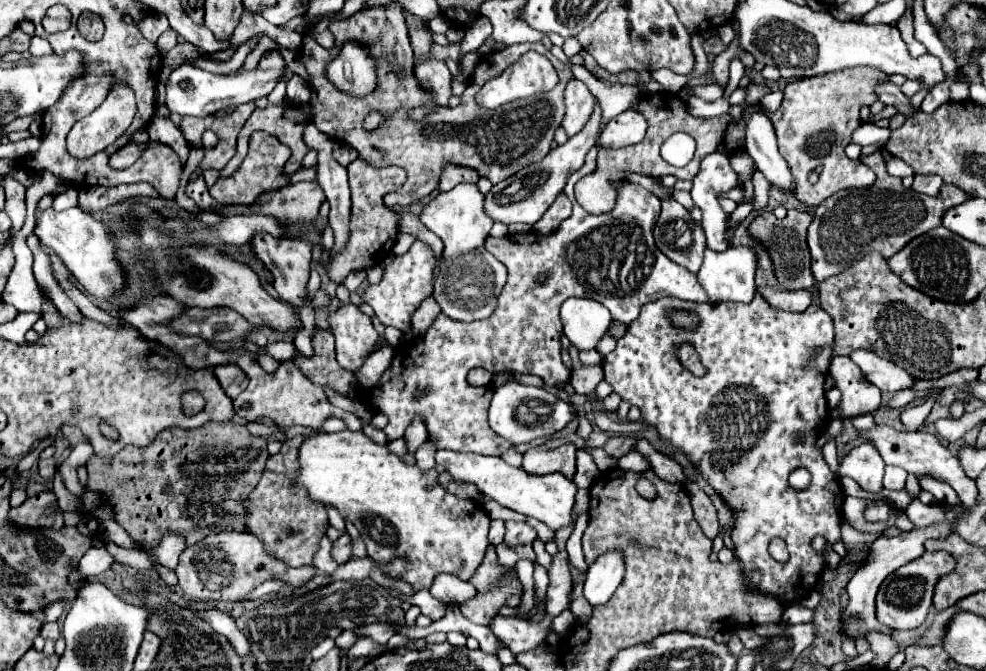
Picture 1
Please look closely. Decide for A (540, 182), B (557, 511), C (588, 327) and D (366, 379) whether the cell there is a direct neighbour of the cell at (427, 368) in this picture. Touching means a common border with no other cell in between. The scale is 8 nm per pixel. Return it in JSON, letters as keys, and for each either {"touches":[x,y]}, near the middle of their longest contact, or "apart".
{"A":{"touches":[588,152]},"B":{"touches":[468,451]},"C":{"touches":[582,297]},"D":{"touches":[380,374]}}

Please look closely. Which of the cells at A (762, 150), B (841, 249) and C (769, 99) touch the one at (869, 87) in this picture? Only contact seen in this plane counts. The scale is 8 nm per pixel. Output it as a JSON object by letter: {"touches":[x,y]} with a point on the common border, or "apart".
{"A":{"touches":[788,169]},"B":{"touches":[851,187]},"C":{"touches":[780,102]}}

